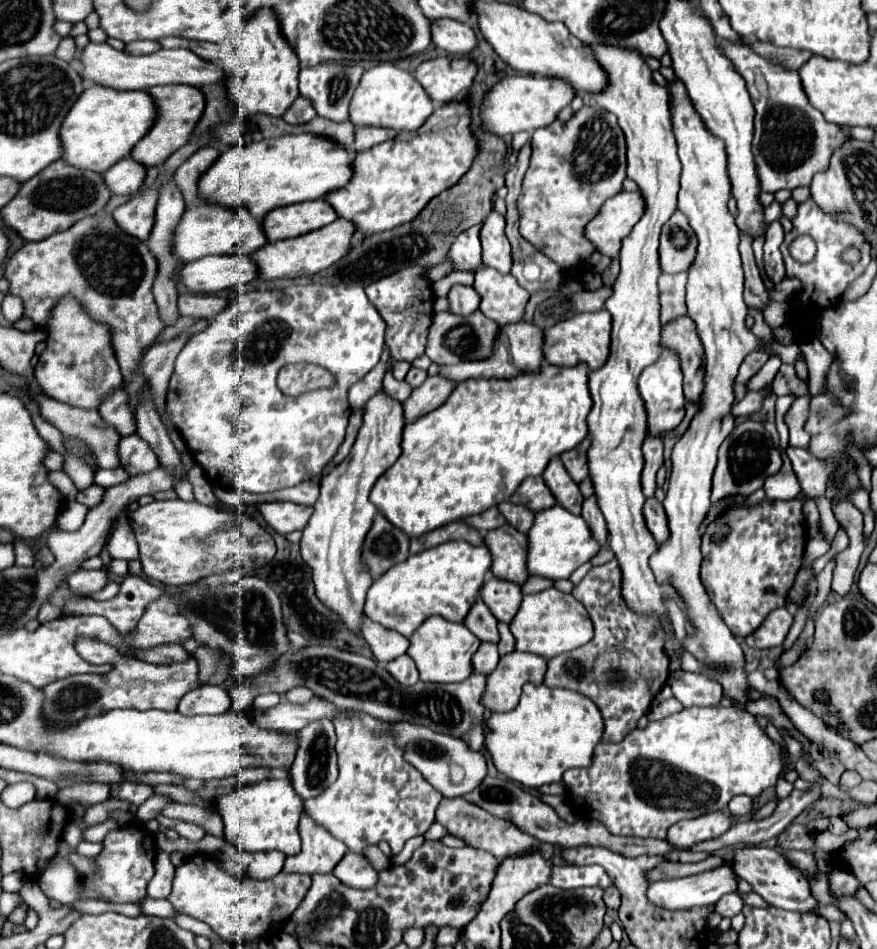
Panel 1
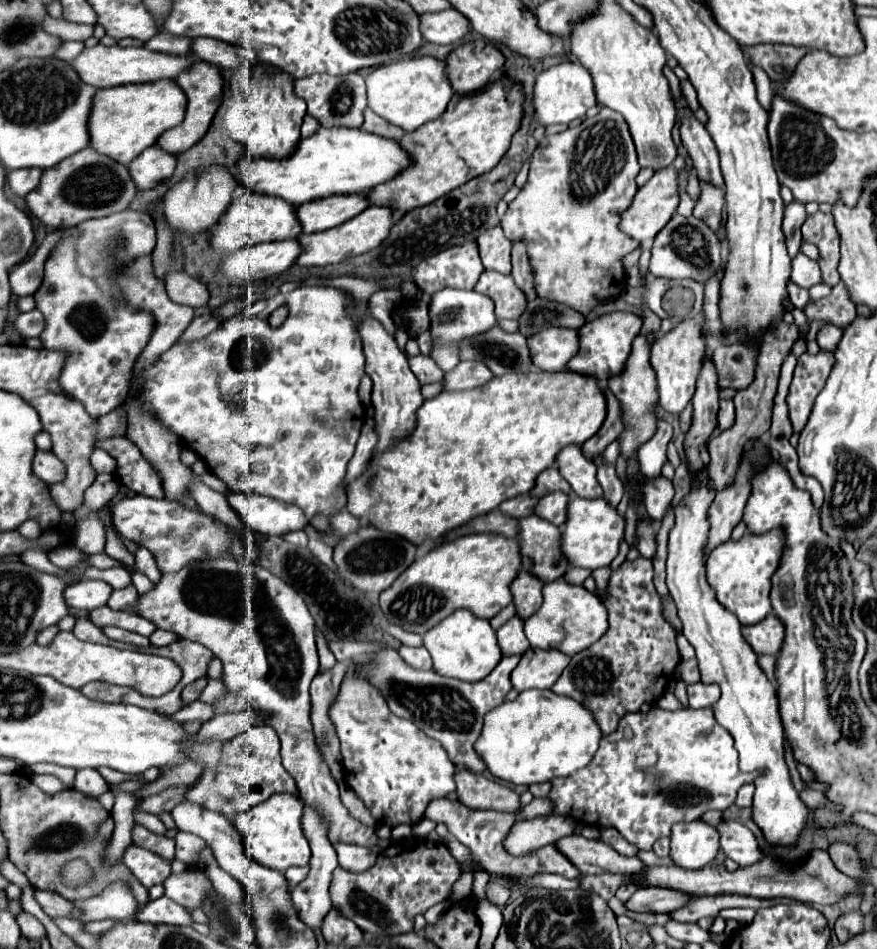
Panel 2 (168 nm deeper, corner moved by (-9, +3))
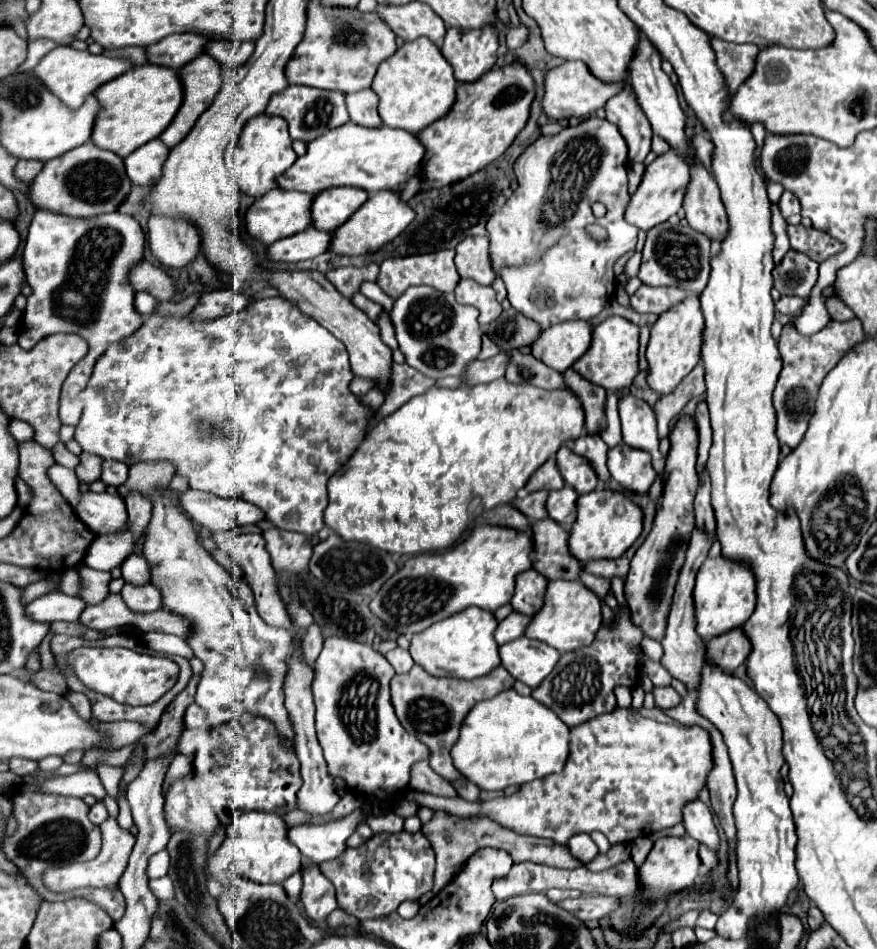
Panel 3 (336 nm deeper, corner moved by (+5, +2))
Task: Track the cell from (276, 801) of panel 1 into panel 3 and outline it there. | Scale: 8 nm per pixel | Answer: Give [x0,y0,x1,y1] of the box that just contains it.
[208,812,302,884]

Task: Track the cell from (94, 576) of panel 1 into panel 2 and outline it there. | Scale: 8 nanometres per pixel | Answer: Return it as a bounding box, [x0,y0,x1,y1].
[64,581,112,611]

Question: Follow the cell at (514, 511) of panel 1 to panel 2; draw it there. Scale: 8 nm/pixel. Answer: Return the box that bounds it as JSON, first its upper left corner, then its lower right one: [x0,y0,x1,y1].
[536,491,570,525]

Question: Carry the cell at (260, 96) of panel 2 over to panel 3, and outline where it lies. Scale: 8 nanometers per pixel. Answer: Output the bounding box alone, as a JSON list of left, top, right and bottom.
[228,112,296,196]

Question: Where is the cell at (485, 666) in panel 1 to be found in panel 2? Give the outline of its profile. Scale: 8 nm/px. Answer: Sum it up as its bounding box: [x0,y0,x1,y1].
[498,615,530,655]

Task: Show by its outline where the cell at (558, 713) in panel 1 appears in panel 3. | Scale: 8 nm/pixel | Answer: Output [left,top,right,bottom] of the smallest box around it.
[452,690,570,790]

